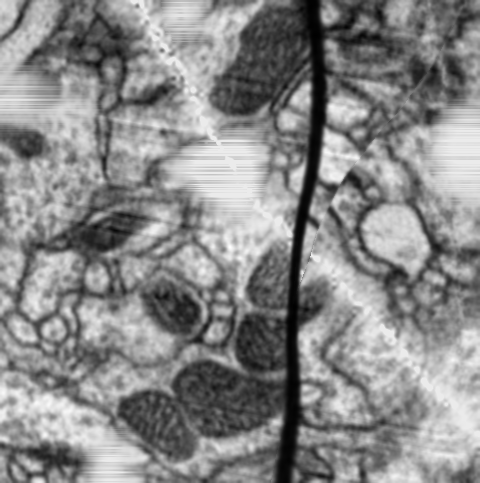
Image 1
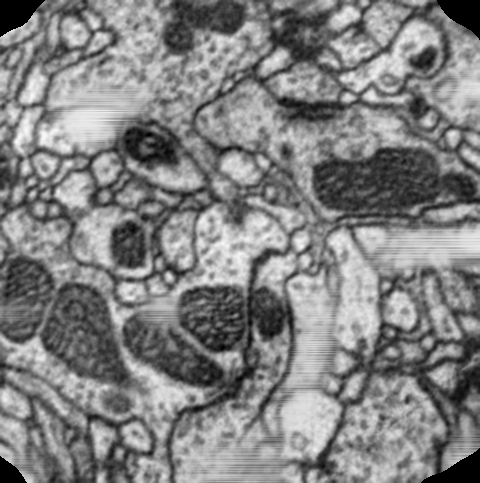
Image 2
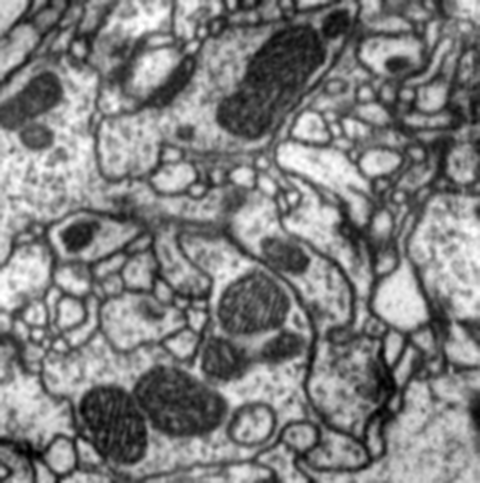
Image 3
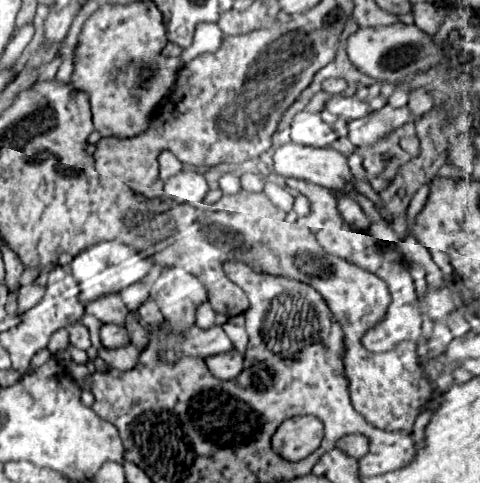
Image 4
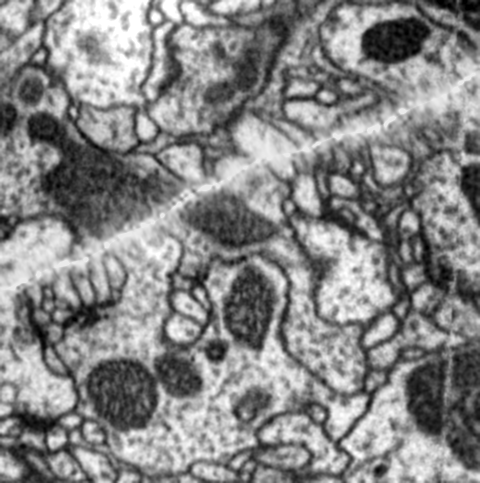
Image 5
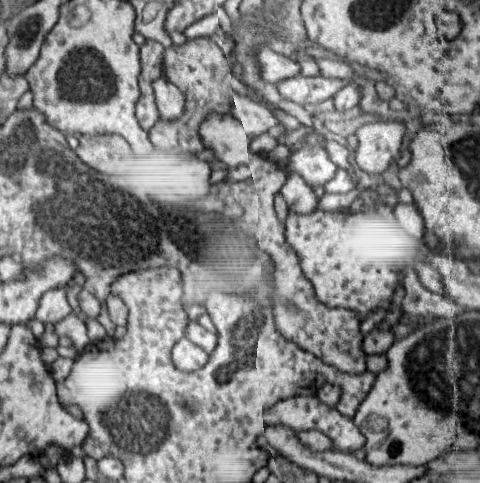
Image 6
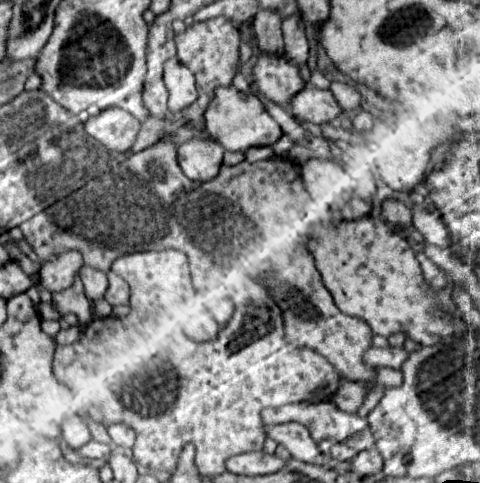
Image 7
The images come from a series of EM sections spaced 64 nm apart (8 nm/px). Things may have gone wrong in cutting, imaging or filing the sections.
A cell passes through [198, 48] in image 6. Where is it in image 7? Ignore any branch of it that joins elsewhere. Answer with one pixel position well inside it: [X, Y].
[210, 50]

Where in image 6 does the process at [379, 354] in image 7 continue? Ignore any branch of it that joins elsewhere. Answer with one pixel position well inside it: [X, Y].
[377, 343]

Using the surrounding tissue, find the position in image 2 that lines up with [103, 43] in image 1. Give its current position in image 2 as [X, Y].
[301, 33]

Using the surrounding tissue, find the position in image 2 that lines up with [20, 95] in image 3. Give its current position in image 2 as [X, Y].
[200, 5]

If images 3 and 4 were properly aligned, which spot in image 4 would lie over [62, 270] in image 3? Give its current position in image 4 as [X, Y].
[98, 297]

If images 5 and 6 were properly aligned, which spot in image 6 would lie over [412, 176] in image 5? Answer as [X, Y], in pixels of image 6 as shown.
[398, 152]

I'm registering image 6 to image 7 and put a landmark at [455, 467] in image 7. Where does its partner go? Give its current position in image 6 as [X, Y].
[443, 454]

